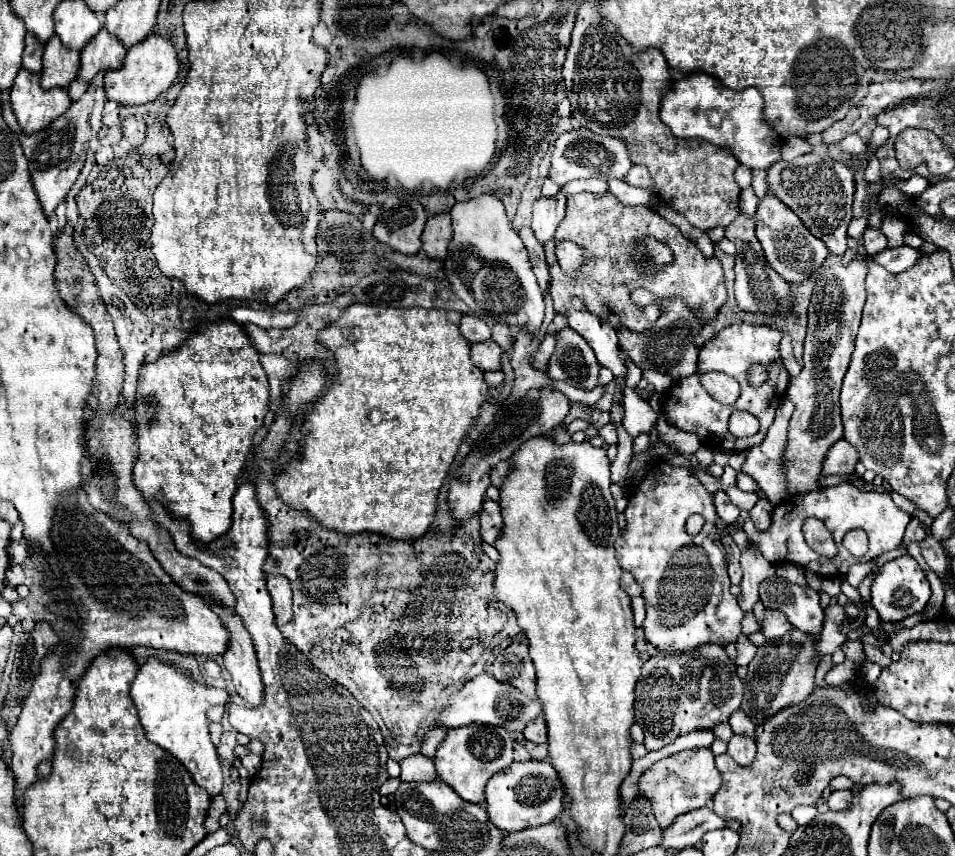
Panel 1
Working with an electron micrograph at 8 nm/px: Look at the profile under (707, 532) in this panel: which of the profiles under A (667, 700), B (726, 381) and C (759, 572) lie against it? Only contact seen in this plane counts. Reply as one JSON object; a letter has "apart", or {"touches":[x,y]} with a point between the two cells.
{"A":{"touches":[691,648]},"B":"apart","C":{"touches":[739,606]}}

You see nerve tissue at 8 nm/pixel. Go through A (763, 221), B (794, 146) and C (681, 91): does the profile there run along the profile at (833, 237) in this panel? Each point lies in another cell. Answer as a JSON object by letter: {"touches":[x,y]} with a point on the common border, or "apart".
{"A":{"touches":[801,221]},"B":{"touches":[796,157]},"C":{"touches":[774,163]}}

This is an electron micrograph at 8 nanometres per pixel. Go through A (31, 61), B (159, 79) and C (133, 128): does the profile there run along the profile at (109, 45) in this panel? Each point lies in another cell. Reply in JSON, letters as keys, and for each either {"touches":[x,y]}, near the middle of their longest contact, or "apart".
{"A":"apart","B":{"touches":[121,66]},"C":"apart"}

